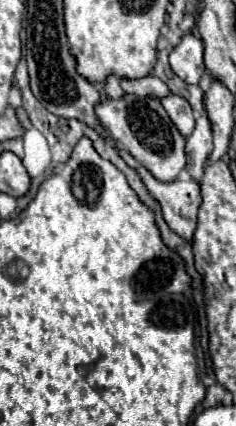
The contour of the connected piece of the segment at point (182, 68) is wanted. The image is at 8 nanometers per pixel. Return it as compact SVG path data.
M191 33L181 39L181 43L169 53L169 63L173 73L189 85L197 85L205 73L203 65L203 41Z

